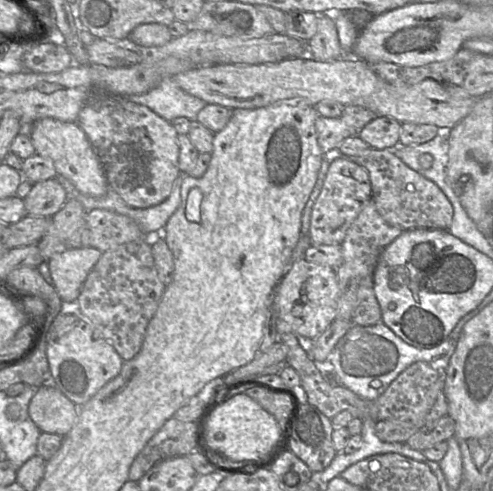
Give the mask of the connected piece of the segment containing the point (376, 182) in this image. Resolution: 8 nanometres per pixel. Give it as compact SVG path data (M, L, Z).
M369 149L364 155L347 158L368 172L372 201L388 224L402 231L417 228L449 229L453 207L448 198L434 182L408 167L392 149Z

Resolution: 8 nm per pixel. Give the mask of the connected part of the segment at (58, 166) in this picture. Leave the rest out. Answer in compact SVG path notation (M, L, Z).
M42 118L32 123L30 140L36 154L49 158L57 175L67 178L83 194L101 197L106 194L109 184L101 162L76 122L63 122L54 118Z

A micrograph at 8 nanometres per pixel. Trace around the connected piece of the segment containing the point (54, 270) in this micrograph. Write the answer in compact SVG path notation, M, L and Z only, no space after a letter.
M94 247L74 248L47 260L53 286L66 305L75 307L81 287L102 253Z

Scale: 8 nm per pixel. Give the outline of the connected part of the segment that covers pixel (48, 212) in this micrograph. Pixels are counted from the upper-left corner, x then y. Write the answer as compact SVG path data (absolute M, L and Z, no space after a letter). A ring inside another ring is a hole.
M56 177L33 183L23 198L27 215L44 217L52 217L67 200L66 190Z

